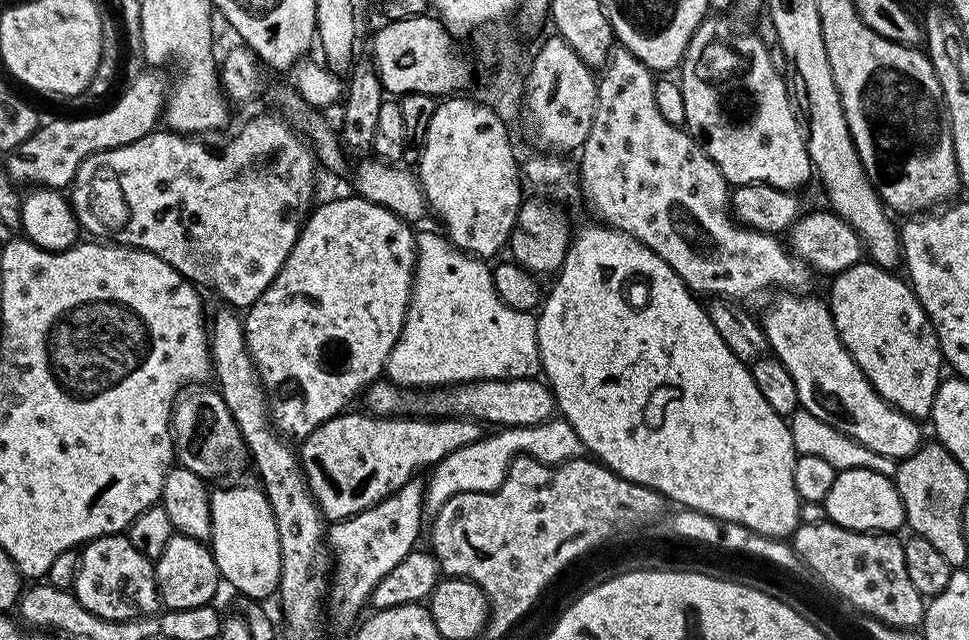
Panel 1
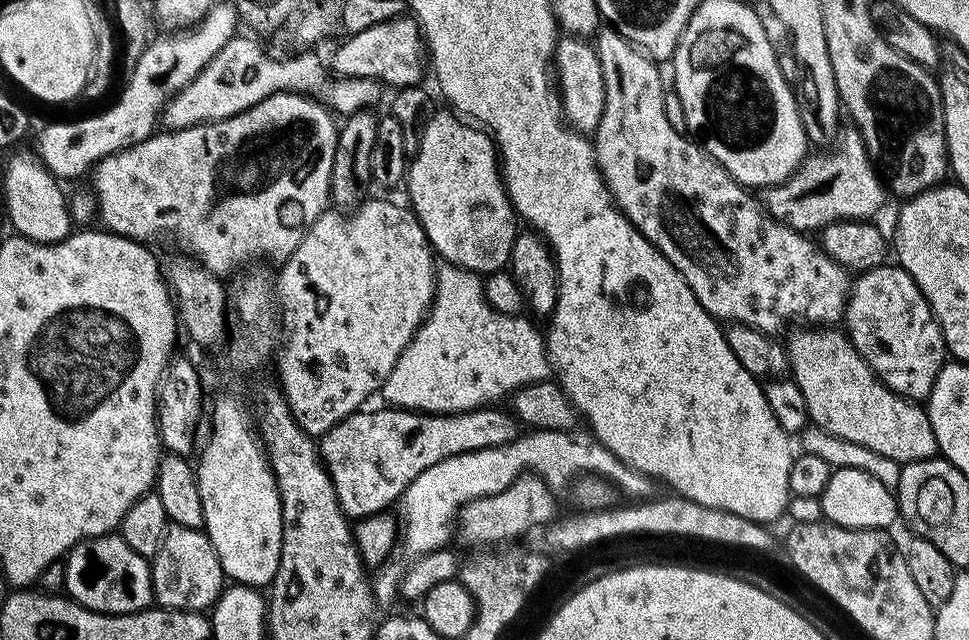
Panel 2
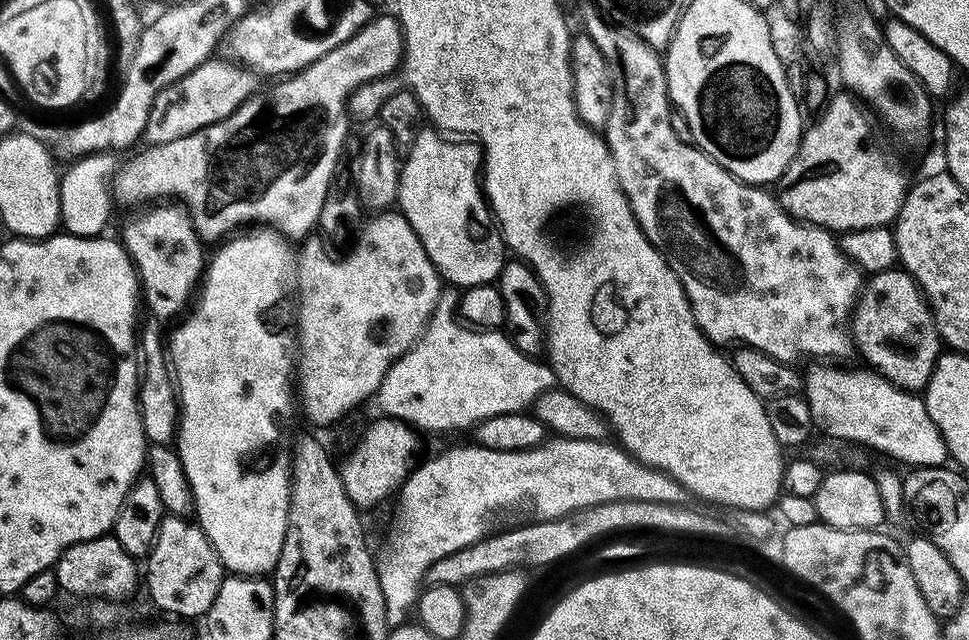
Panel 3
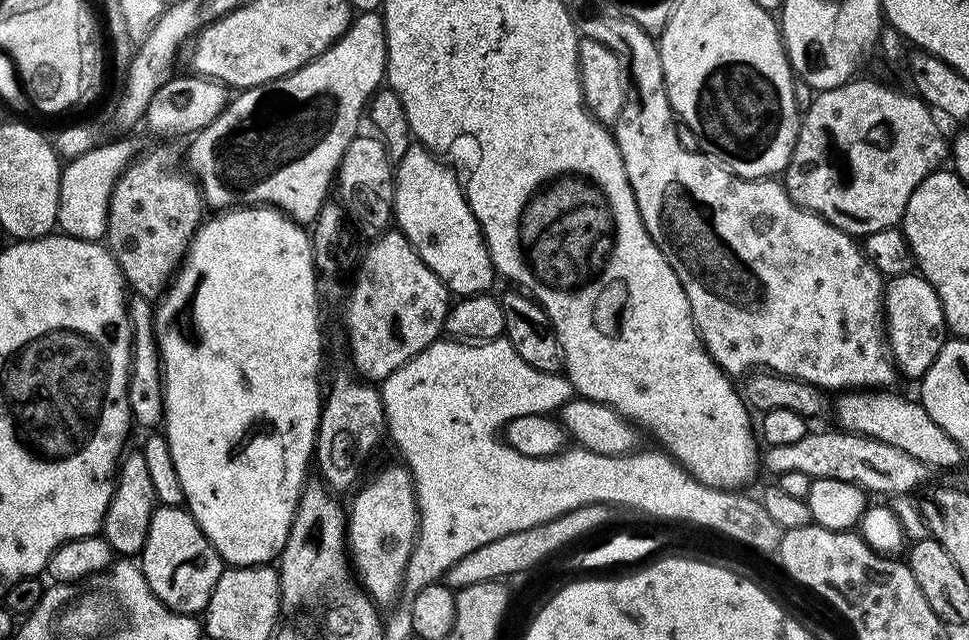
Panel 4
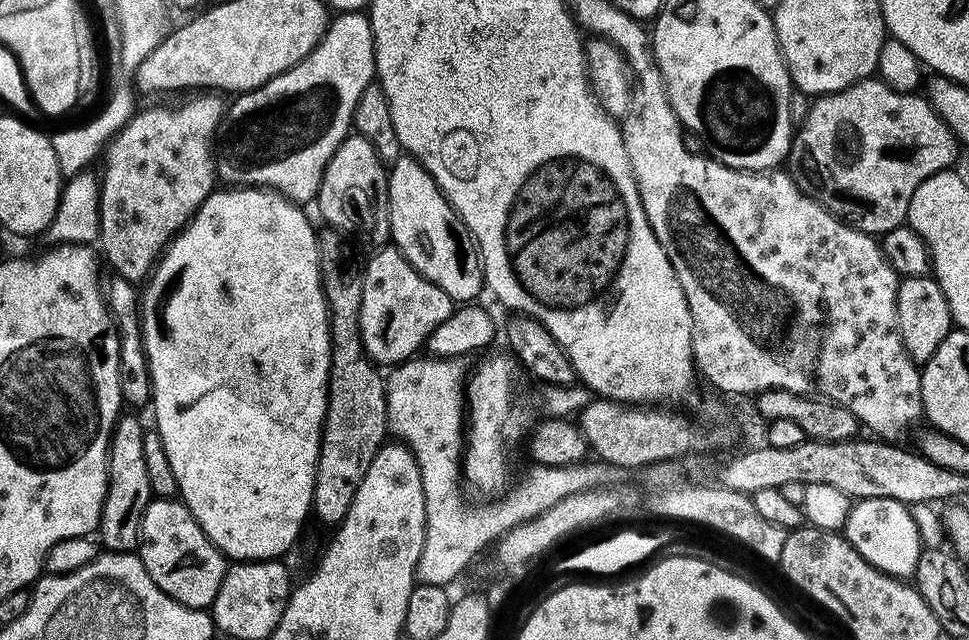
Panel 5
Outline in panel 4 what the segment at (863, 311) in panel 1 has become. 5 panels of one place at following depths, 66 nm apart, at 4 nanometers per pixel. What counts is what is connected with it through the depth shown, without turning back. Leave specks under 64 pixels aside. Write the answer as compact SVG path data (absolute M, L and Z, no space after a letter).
M915 271L891 277L884 290L884 319L888 350L896 362L897 373L901 377L922 378L926 370L930 370L934 358L938 358L946 339L942 302L934 286Z

